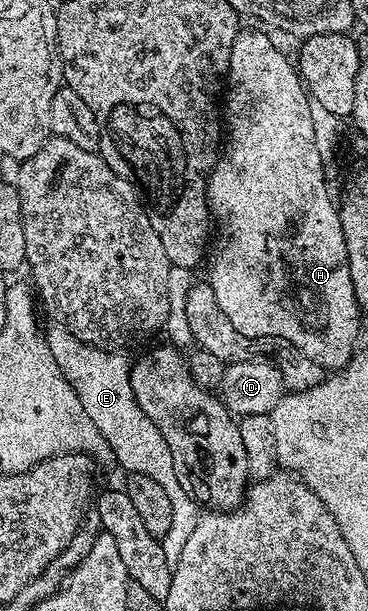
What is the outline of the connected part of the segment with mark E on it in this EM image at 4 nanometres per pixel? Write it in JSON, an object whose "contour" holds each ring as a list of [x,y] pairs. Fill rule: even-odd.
{"contour":[[[49,325],[43,331],[47,345],[51,349],[51,357],[55,357],[55,365],[67,377],[71,389],[79,397],[83,405],[86,420],[109,443],[112,458],[122,467],[122,472],[143,473],[143,477],[152,477],[161,488],[167,489],[167,497],[171,497],[171,529],[160,536],[163,553],[167,553],[167,561],[176,565],[183,549],[187,546],[187,537],[195,533],[195,525],[199,518],[199,504],[189,495],[187,489],[179,481],[175,473],[175,461],[171,457],[171,449],[167,449],[167,441],[163,433],[155,427],[151,417],[143,411],[133,396],[129,375],[130,360],[125,360],[120,350],[92,347],[89,343],[81,343],[79,337],[67,333],[67,329]]]}

